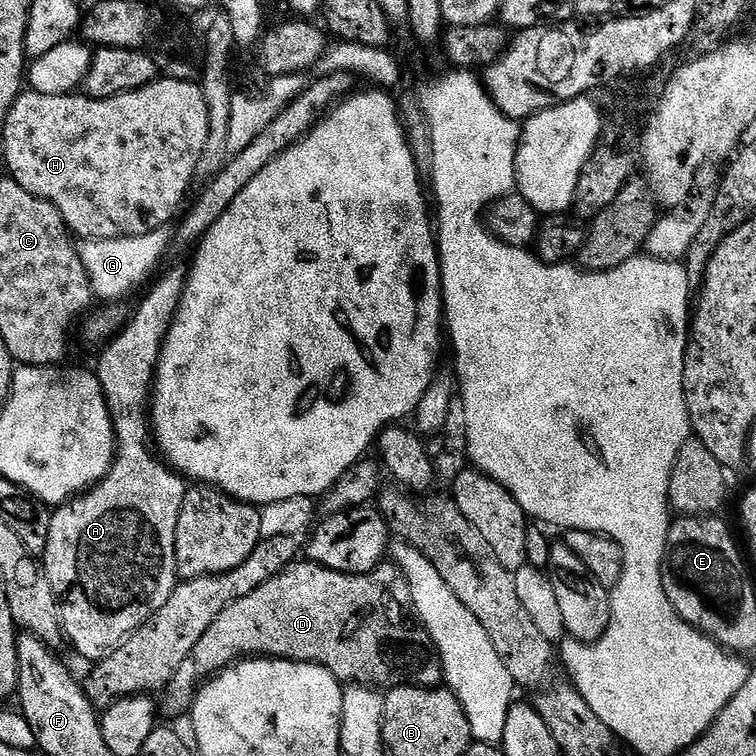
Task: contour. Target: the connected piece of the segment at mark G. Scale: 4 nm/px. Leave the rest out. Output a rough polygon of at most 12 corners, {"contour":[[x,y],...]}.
{"contour":[[170,232],[81,239],[100,302],[120,302],[151,274]]}

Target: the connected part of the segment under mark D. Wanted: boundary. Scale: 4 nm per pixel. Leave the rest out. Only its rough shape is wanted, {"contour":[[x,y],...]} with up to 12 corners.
{"contour":[[391,563],[289,564],[226,606],[164,685],[185,715],[249,658],[434,688]]}

